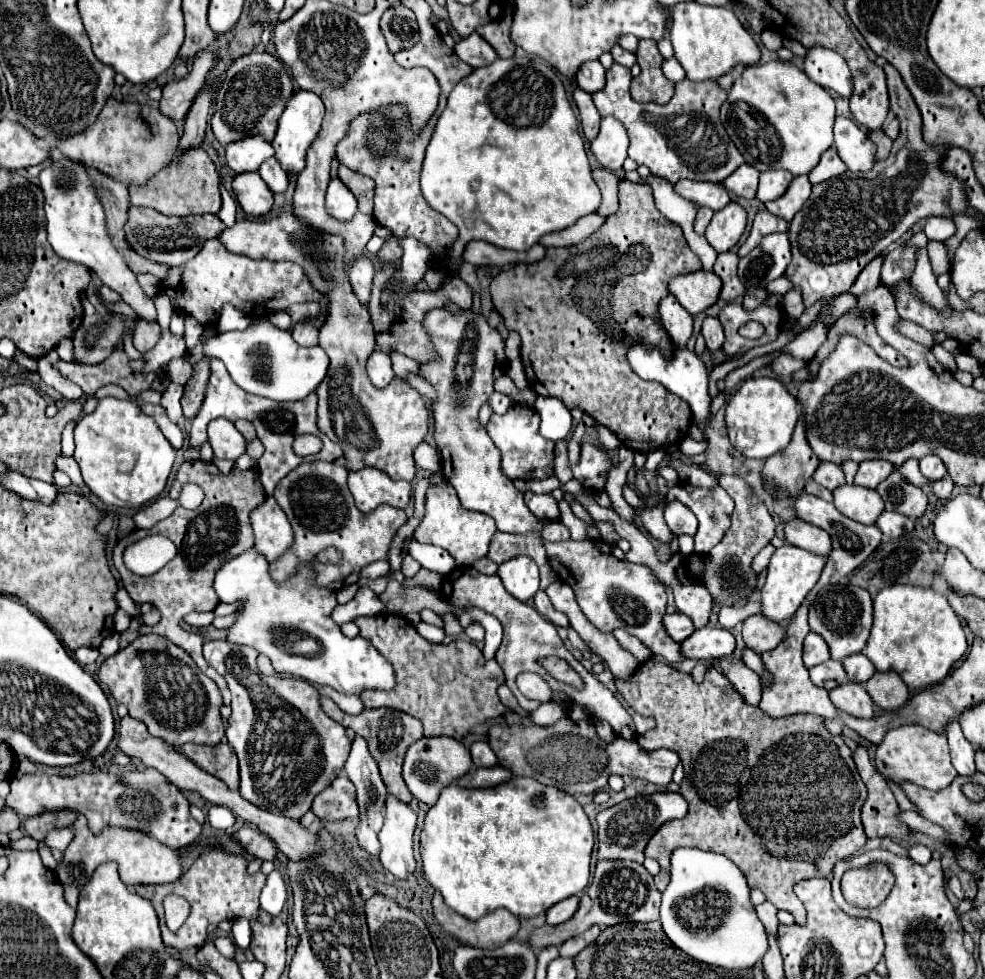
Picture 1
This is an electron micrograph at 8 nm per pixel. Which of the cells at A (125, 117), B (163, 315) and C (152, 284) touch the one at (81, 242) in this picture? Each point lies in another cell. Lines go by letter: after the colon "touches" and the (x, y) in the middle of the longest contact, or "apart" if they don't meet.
A: touches (74, 160)
B: touches (155, 308)
C: touches (141, 287)

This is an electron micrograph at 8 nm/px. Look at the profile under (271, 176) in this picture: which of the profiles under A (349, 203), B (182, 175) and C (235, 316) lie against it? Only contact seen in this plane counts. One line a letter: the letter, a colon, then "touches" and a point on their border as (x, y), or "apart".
A: apart
B: apart
C: apart

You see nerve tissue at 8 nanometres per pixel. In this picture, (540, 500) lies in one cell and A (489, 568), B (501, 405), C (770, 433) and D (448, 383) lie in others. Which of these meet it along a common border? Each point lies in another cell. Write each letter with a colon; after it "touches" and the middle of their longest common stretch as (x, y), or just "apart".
A: apart
B: apart
C: apart
D: touches (533, 513)

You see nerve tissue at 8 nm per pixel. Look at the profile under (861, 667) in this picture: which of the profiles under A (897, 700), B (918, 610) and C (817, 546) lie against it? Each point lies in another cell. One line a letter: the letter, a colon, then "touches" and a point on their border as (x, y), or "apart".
A: touches (869, 677)
B: touches (870, 660)
C: apart

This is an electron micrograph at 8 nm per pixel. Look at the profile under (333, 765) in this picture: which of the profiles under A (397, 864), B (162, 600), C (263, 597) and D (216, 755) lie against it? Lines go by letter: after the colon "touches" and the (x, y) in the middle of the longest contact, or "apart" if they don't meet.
A: apart
B: touches (206, 660)
C: touches (242, 645)
D: touches (237, 762)

